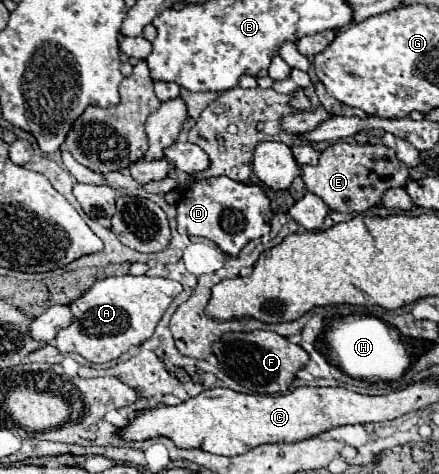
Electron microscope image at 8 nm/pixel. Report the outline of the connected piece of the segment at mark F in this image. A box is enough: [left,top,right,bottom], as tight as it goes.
[212,331,308,393]

